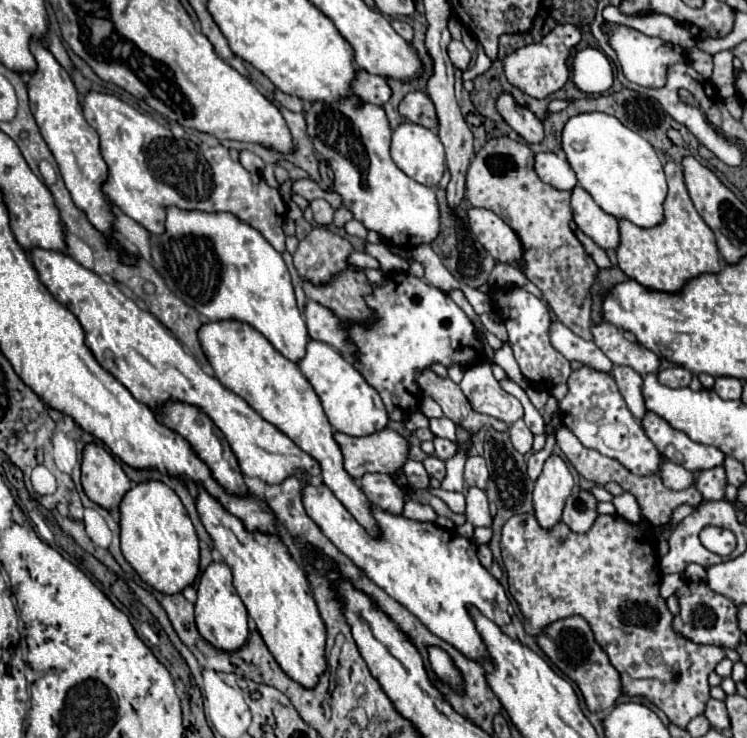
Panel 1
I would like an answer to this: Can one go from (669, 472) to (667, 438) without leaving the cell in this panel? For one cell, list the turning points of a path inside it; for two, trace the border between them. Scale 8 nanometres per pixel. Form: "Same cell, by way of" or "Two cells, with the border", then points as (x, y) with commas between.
Two cells, with the border (661, 457), (671, 460), (674, 464), (683, 466), (695, 475)

